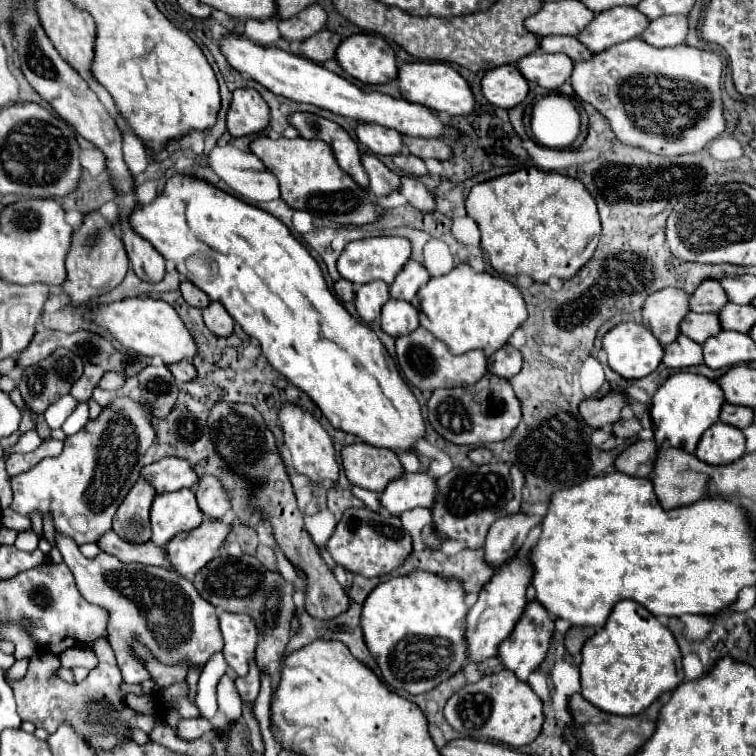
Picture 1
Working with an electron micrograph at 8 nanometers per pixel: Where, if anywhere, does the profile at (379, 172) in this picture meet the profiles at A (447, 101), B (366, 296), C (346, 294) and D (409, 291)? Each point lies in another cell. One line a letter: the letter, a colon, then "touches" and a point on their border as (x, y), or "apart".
A: apart
B: apart
C: apart
D: apart

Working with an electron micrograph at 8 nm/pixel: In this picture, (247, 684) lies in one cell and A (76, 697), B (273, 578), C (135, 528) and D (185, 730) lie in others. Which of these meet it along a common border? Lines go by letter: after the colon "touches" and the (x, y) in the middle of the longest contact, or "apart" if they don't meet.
A: apart
B: touches (257, 666)
C: apart
D: apart

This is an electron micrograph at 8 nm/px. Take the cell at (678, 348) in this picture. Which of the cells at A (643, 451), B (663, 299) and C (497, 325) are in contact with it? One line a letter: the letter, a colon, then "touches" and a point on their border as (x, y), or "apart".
A: apart
B: touches (672, 342)
C: apart

